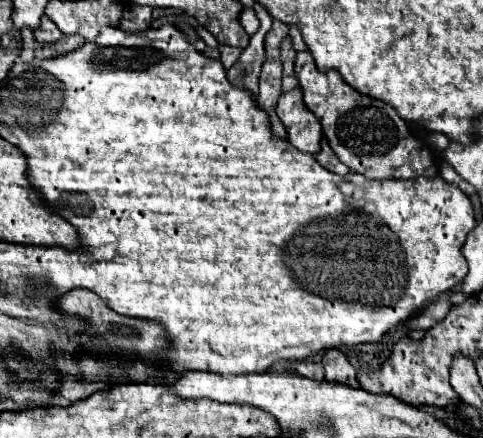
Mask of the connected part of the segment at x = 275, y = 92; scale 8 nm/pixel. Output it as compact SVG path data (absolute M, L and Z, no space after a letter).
M265 58L265 64L261 66L261 76L259 76L257 102L263 110L267 110L269 118L271 118L273 134L285 136L285 128L279 122L279 116L275 114L275 104L277 104L279 96L281 96L281 60Z

